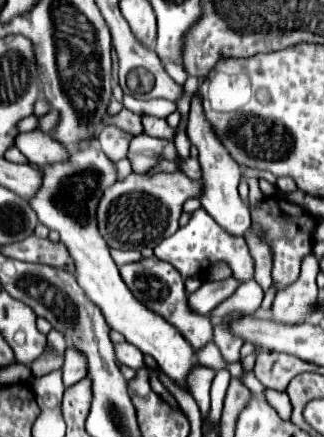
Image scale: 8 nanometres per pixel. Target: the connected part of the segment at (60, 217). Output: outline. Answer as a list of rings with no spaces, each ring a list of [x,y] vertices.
[[[83,147],[83,151],[73,153],[69,161],[47,165],[43,169],[43,187],[33,199],[29,199],[29,203],[43,225],[59,231],[63,243],[67,245],[75,261],[77,283],[83,287],[85,295],[95,305],[99,305],[109,327],[119,331],[129,343],[139,347],[143,353],[153,355],[159,367],[173,381],[187,387],[185,377],[197,363],[193,347],[183,339],[183,335],[175,327],[171,327],[171,323],[167,323],[159,313],[147,309],[131,295],[131,291],[127,289],[127,285],[119,275],[115,261],[109,255],[107,243],[99,235],[95,209],[103,189],[107,189],[115,181],[117,181],[117,169],[111,163],[111,159],[107,159],[103,151],[99,151],[97,147]]]

